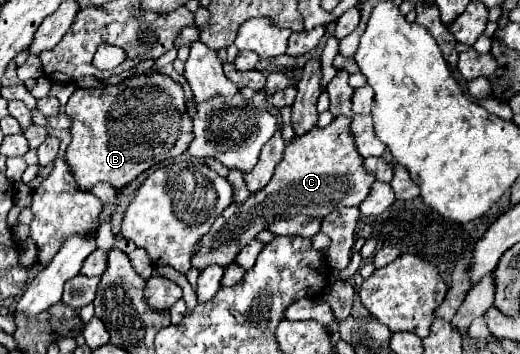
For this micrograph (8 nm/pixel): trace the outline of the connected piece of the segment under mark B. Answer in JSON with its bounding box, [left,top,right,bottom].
[65,74,193,190]

